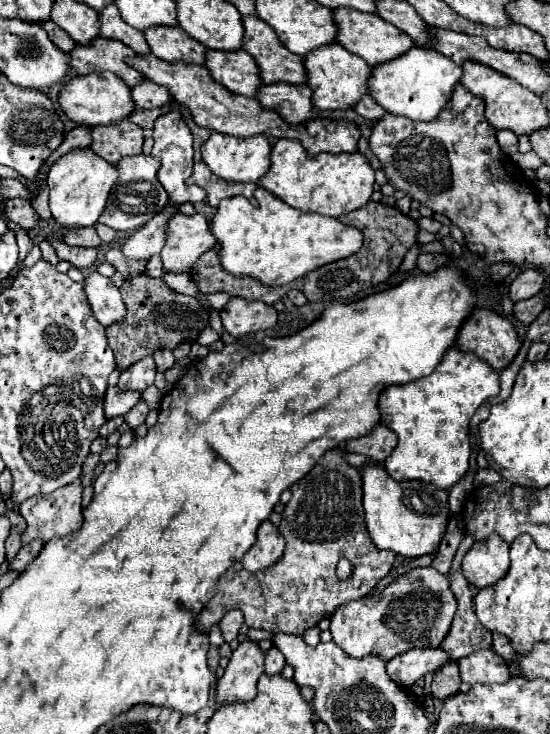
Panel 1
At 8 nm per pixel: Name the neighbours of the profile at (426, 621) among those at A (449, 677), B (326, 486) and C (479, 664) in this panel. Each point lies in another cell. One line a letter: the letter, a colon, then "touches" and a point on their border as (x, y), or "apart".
A: apart
B: touches (347, 602)
C: apart

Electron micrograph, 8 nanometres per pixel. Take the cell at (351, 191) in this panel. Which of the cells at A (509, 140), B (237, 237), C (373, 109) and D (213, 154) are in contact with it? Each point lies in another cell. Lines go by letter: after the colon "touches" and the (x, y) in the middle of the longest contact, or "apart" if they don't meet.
A: apart
B: touches (295, 207)
C: apart
D: touches (269, 165)

